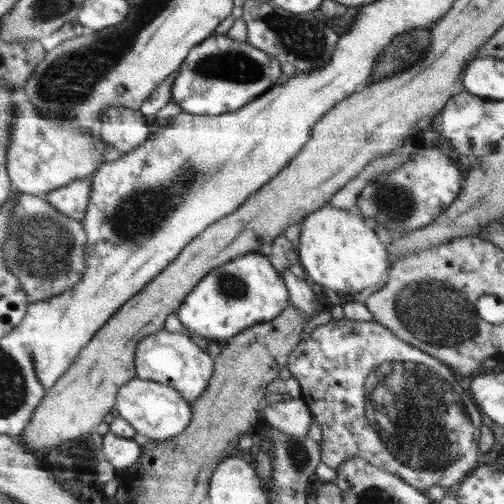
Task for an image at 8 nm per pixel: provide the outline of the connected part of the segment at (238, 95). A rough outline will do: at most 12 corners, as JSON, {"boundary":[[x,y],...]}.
{"boundary":[[214,33],[178,69],[188,114],[239,110],[276,85],[277,58]]}

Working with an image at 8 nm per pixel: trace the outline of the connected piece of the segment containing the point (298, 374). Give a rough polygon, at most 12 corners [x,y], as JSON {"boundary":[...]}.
{"boundary":[[329,320],[287,366],[350,457],[414,488],[478,465],[482,412],[441,360]]}

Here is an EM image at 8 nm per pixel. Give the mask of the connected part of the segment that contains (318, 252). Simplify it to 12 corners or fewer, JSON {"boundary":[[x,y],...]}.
{"boundary":[[325,205],[300,223],[314,282],[359,298],[389,252],[364,217]]}

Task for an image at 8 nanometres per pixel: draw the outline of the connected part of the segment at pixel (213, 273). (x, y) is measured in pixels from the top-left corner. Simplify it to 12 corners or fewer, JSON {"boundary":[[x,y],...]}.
{"boundary":[[261,252],[213,268],[176,315],[217,340],[289,307]]}

